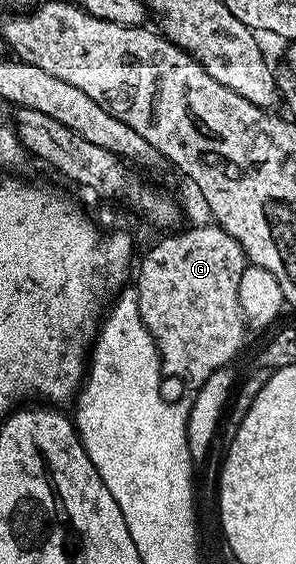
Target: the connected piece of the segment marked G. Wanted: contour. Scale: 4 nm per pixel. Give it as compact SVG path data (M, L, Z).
M213 222L202 224L199 228L190 228L187 232L183 230L175 231L173 234L166 234L163 240L158 240L146 252L146 257L142 260L142 265L136 268L136 276L138 272L138 285L136 291L138 293L138 305L140 306L140 318L144 318L144 326L148 326L148 330L152 334L152 338L158 347L158 353L162 359L162 374L163 377L174 380L183 380L186 384L191 384L194 390L197 390L205 382L208 377L216 370L227 367L231 363L229 361L242 348L242 343L245 342L246 330L241 325L241 320L238 317L238 301L240 291L240 274L244 274L244 268L248 261L246 251L240 246L240 242L236 242L236 238L232 238L226 233L223 228L219 228Z

